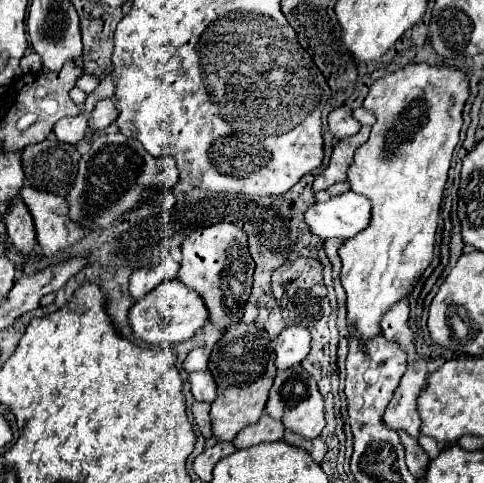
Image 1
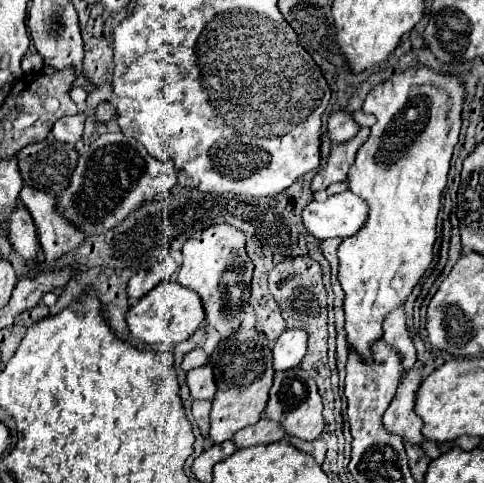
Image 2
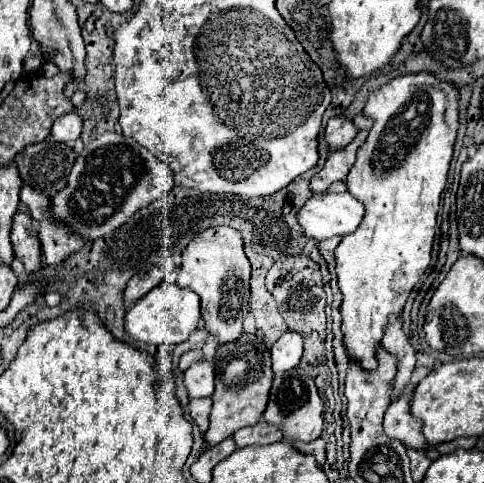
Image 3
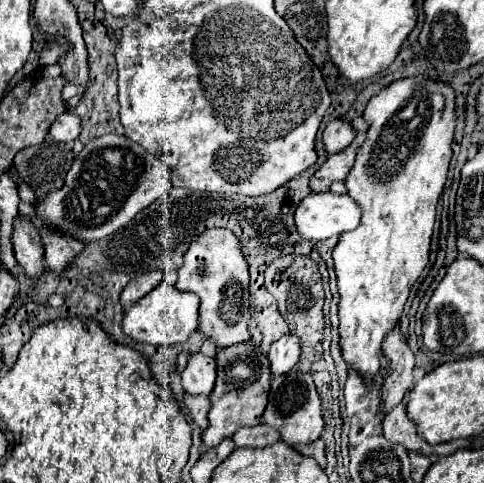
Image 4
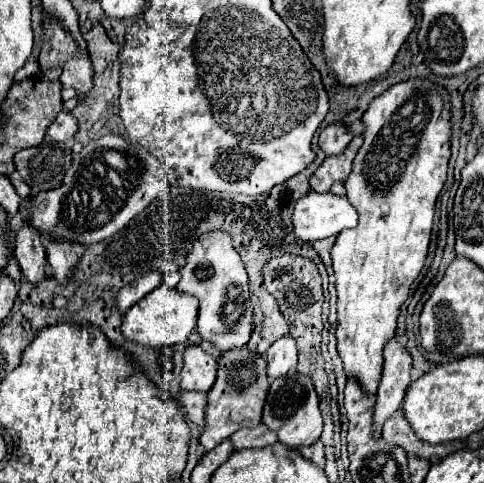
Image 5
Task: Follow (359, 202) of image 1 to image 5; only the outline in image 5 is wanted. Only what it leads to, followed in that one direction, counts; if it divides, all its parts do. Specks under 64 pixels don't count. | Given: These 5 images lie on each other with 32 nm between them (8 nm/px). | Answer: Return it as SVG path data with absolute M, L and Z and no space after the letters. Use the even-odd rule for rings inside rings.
M332 192L304 194L292 212L294 234L302 242L316 242L322 238L336 236L344 228L358 224L358 212L348 198L334 196Z

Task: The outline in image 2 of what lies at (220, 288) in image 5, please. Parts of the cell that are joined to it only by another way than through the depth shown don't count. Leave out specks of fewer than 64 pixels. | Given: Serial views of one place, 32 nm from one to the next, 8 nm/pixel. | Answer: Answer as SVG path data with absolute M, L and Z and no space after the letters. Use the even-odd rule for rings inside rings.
M216 224L206 230L196 232L182 248L182 266L178 272L178 282L200 294L206 326L216 330L222 340L228 340L236 328L240 328L244 318L244 306L250 298L252 262L244 250L244 234L228 224Z

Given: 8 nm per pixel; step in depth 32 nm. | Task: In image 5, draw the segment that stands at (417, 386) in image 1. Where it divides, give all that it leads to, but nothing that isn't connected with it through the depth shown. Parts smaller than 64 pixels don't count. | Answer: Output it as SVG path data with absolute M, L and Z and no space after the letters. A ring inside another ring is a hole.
M402 410L394 412L394 416L384 424L382 428L382 438L390 444L396 444L400 448L404 448L406 456L412 458L412 456L420 456L420 458L430 458L430 456L440 456L444 458L446 454L454 452L454 444L444 444L444 446L432 446L432 444L426 444L422 442L410 428L410 424L406 422Z

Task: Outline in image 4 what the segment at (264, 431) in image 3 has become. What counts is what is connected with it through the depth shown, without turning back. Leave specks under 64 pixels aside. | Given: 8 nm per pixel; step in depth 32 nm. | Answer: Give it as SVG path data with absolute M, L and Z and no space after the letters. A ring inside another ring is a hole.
M258 424L258 426L252 426L252 428L240 428L232 436L232 440L238 448L246 448L246 446L264 448L264 446L270 446L270 444L278 442L280 434L274 428L270 428L268 424Z

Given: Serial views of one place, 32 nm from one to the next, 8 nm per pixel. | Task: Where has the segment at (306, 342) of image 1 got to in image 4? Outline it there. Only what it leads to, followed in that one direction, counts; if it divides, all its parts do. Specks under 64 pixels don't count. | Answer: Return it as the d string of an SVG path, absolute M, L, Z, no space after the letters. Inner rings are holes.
M292 334L282 336L280 340L276 340L276 342L270 346L270 352L268 352L270 374L272 374L272 376L286 374L288 370L292 370L292 368L296 366L298 356L300 356L298 338L292 336Z

